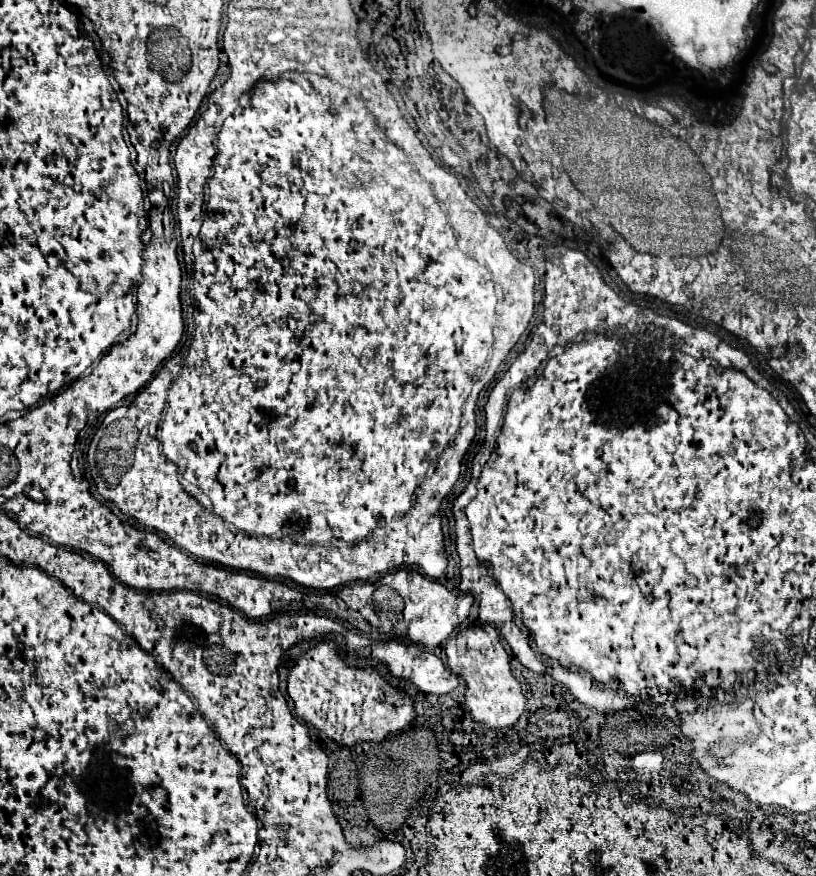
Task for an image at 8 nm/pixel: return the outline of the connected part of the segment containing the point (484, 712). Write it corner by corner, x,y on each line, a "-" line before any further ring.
492,625
470,627
448,639
444,649
448,655
450,671
466,681
464,709
468,711
472,721
482,723
490,729
500,729
516,723
524,713
526,697
520,691
520,683
510,673
510,657
498,639
498,631

